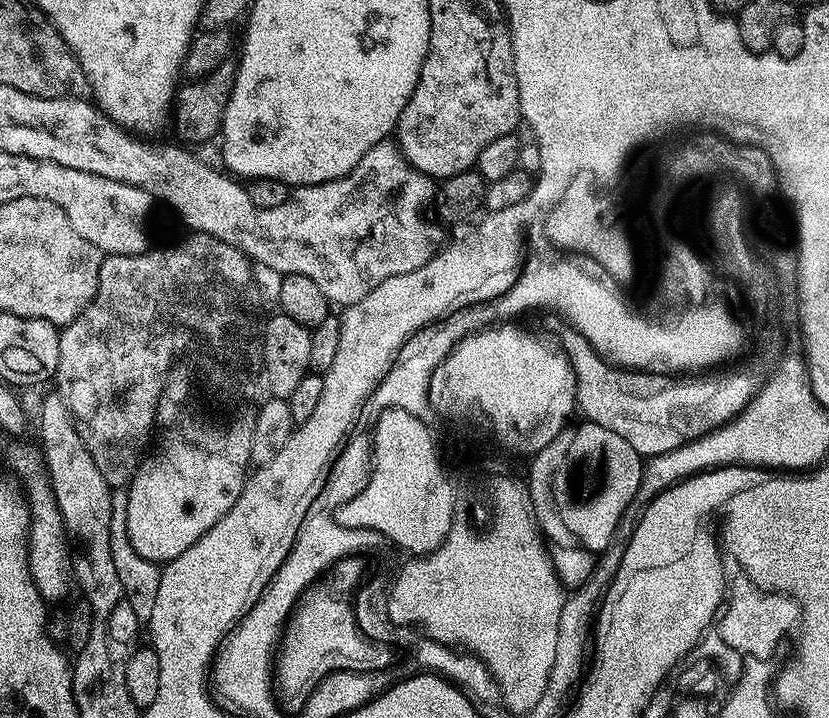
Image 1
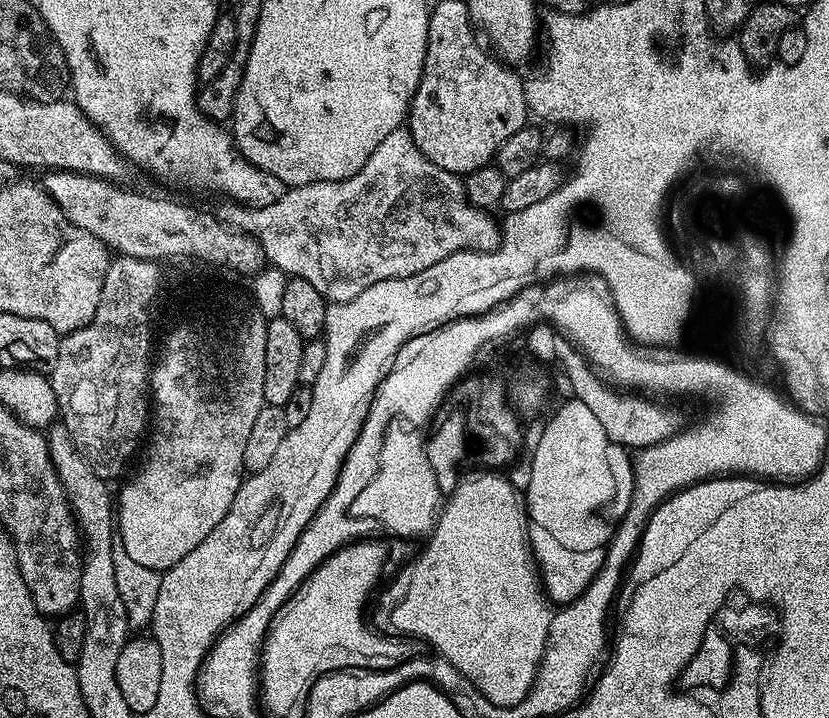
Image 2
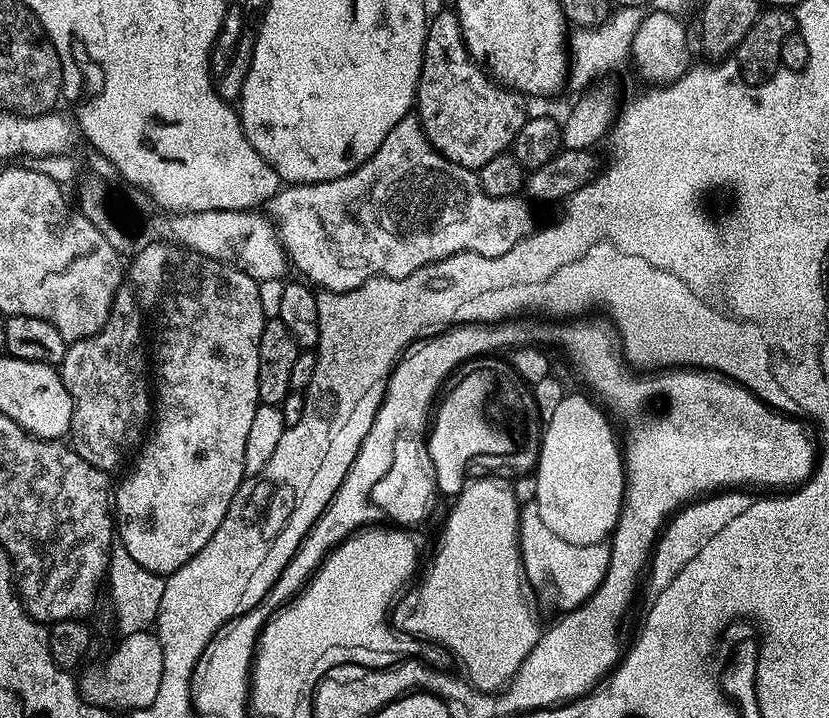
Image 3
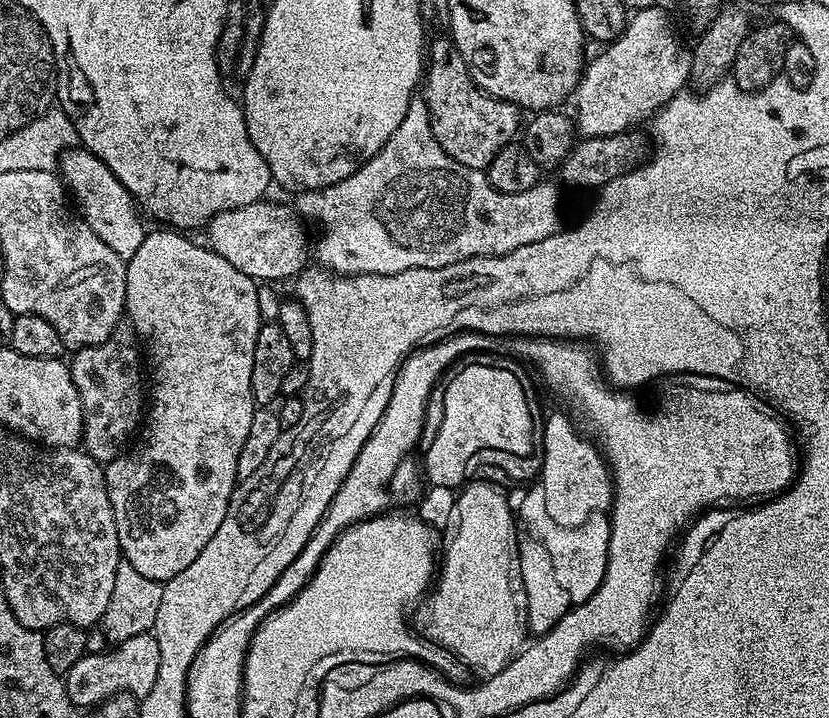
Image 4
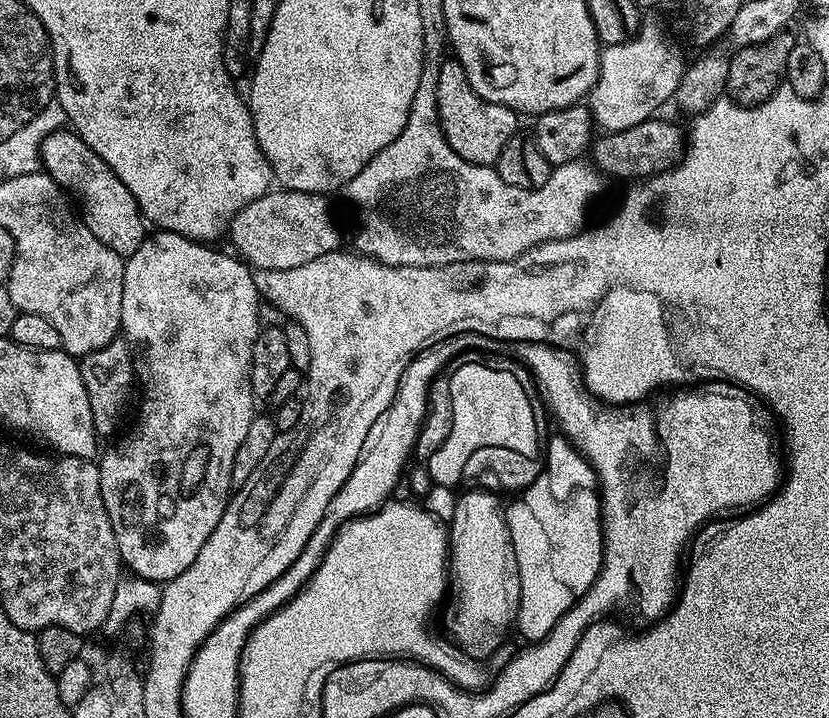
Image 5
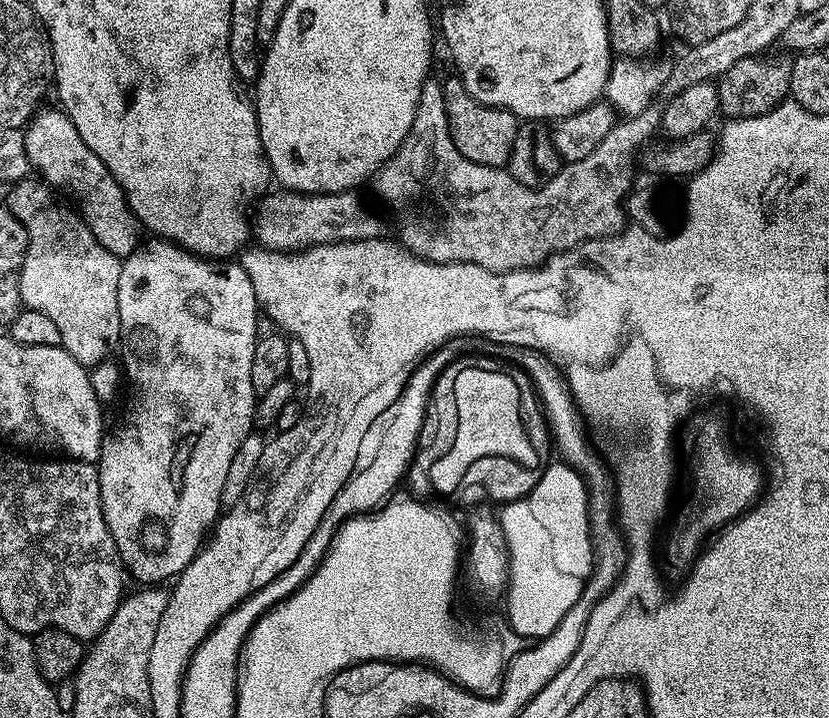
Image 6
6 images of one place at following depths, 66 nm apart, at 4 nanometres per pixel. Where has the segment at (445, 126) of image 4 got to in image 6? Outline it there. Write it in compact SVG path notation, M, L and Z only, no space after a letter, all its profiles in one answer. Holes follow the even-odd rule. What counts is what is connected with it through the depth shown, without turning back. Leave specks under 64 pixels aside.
M459 78L445 79L443 85L446 118L454 146L458 146L460 153L470 158L470 162L478 162L491 168L504 168L510 158L510 150L514 146L518 127L517 116L504 108L492 108L489 104L478 103Z

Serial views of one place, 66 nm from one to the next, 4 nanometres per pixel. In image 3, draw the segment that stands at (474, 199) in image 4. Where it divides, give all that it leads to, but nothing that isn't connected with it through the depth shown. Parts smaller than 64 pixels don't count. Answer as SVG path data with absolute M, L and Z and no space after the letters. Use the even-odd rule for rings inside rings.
M409 114L402 118L402 122L398 122L398 126L394 126L394 130L390 130L390 134L386 134L386 142L382 142L382 146L378 146L376 153L362 166L358 166L358 170L354 170L337 180L327 180L321 184L294 184L281 187L280 191L267 201L266 212L276 226L280 244L284 247L291 267L295 271L297 268L305 276L301 276L305 281L311 282L317 289L326 292L349 292L355 288L361 288L366 281L371 280L374 276L389 276L397 280L403 276L414 274L414 270L425 268L434 262L457 256L463 252L473 252L486 258L498 258L502 254L506 254L506 250L514 250L514 246L518 246L518 242L522 238L526 238L534 231L531 207L533 208L533 205L519 195L494 198L483 192L480 189L479 175L473 169L463 168L450 162L440 152L436 151L429 144L428 139L424 136L424 131L420 128L420 117Z

